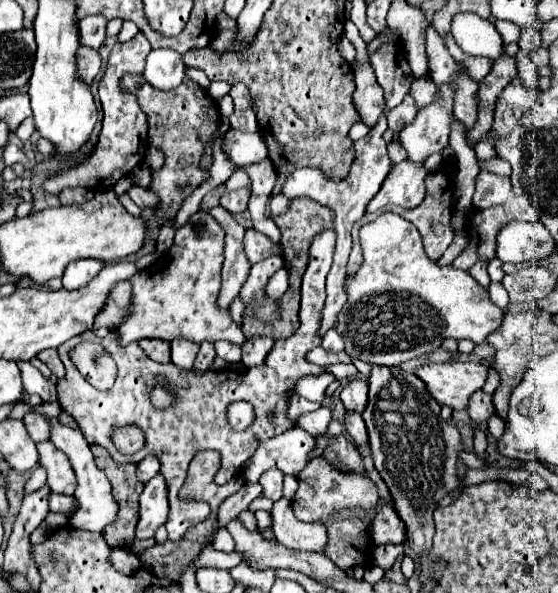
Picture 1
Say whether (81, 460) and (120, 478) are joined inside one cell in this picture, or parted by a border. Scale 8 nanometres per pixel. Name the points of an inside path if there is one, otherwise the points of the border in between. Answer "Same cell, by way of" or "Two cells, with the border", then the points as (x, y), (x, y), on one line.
Two cells, with the border (92, 451), (95, 464), (98, 466), (98, 469), (101, 469), (106, 474), (108, 481), (111, 483), (112, 493), (119, 507), (117, 518)

